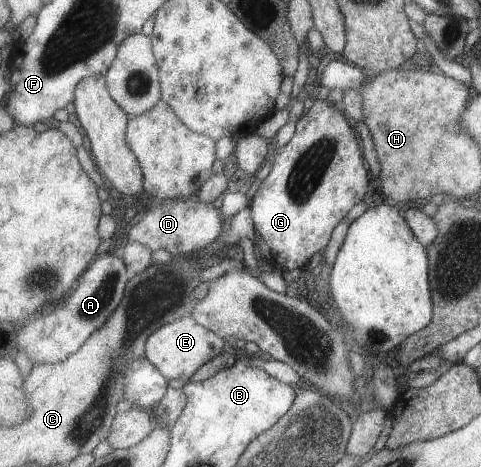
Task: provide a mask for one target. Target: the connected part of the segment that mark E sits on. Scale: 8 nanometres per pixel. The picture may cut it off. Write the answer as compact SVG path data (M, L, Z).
M192 316L183 317L163 328L159 328L157 332L151 334L147 346L145 346L145 354L159 370L169 379L188 380L209 360L213 360L215 356L219 356L221 352L227 349L227 344L215 331L205 328L199 324Z

